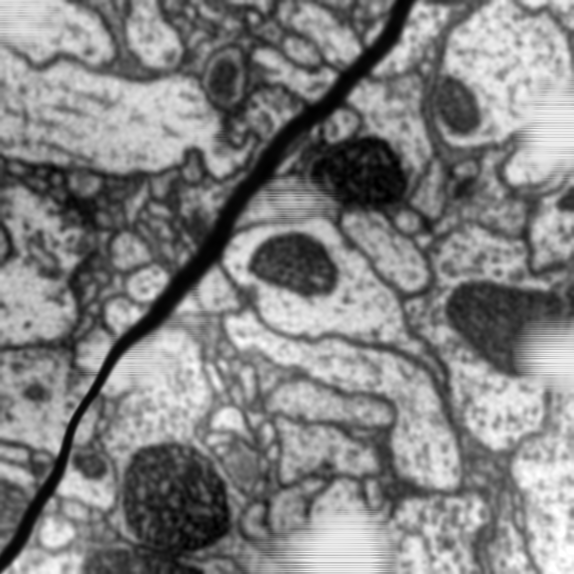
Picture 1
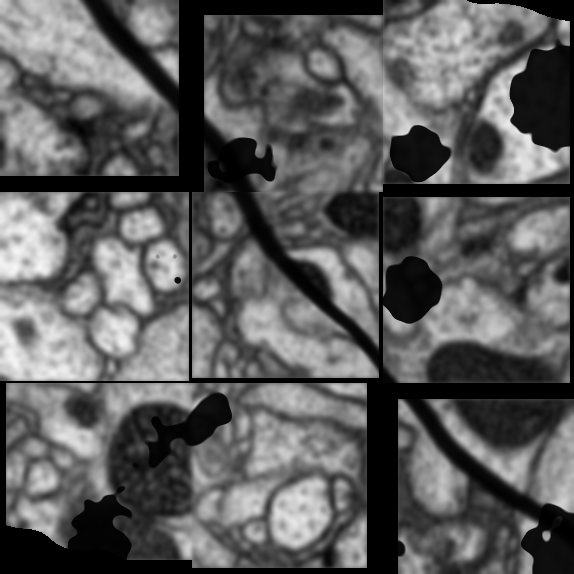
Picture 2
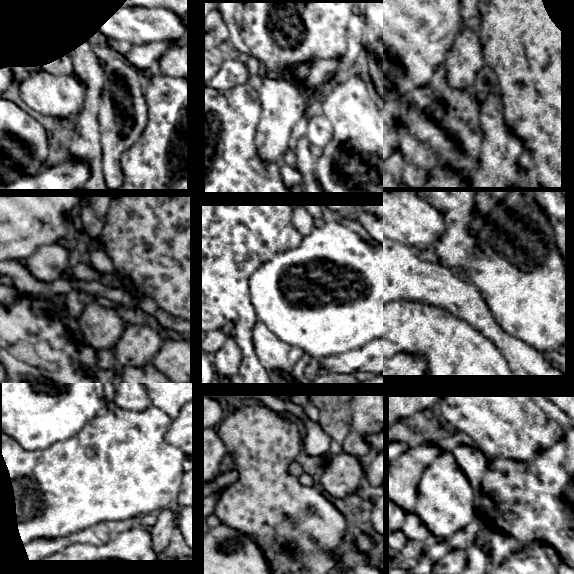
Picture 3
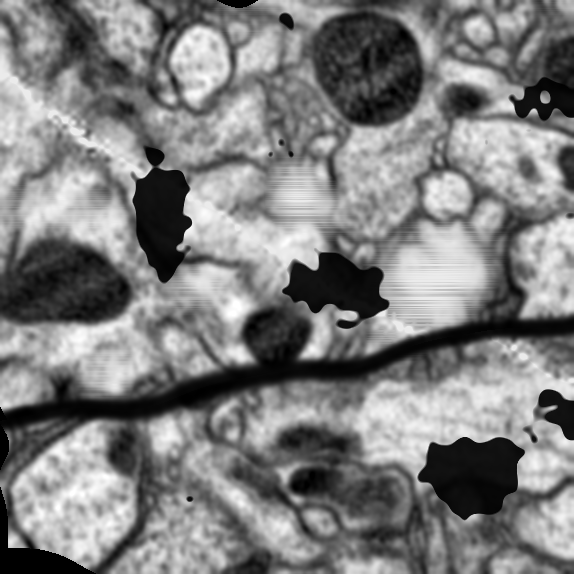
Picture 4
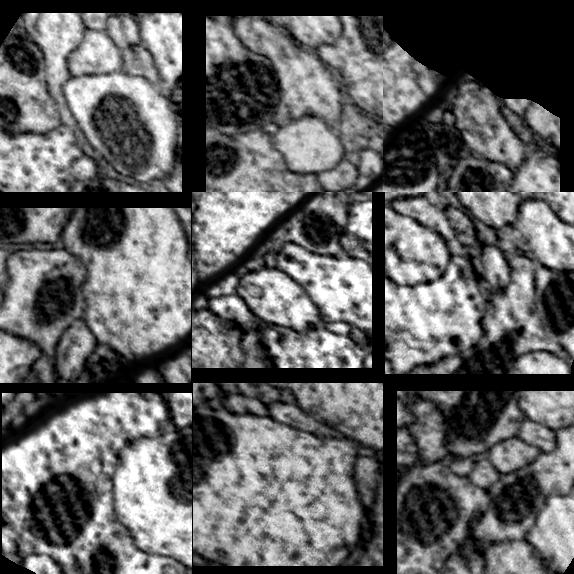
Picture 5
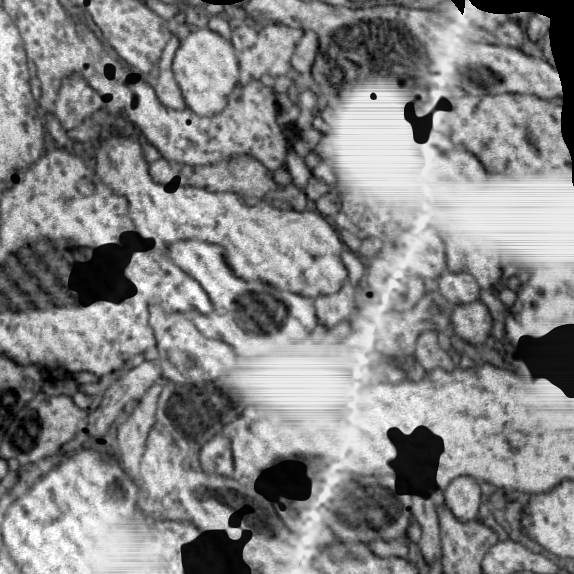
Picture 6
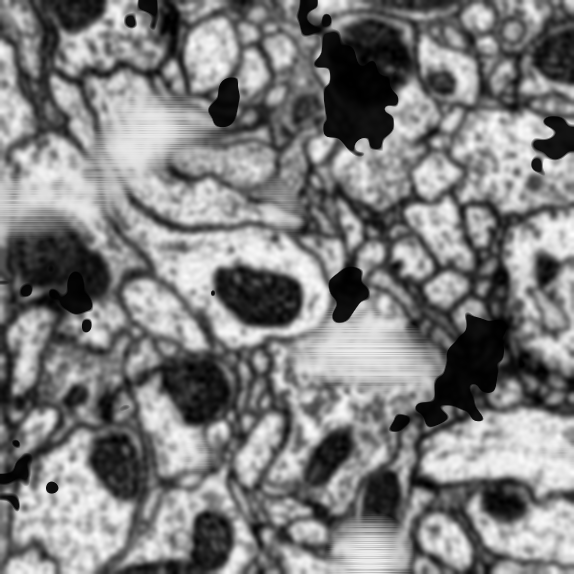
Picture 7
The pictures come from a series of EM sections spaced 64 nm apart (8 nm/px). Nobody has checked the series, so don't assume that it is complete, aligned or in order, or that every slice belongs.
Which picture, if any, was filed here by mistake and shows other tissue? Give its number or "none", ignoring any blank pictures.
5

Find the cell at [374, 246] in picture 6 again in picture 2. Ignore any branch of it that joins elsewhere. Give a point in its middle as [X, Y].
[207, 287]

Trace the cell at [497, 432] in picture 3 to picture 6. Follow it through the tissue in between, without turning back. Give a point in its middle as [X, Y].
[297, 251]

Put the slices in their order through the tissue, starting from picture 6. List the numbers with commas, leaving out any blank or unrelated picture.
6, 4, 2, 1, 7, 3

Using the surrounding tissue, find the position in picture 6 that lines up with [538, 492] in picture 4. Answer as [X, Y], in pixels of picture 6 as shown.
[533, 490]

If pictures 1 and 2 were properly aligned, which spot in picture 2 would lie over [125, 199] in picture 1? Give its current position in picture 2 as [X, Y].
[129, 124]

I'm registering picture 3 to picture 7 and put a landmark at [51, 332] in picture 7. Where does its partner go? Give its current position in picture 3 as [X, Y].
[481, 161]

